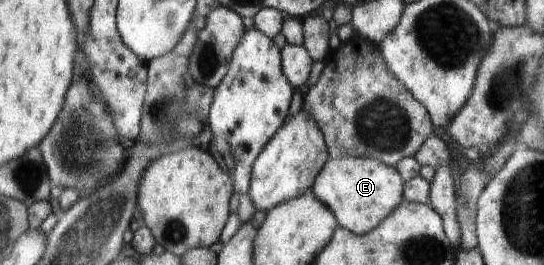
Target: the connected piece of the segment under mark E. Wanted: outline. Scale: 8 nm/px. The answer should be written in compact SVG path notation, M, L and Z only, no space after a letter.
M348 156L330 159L317 176L311 192L332 211L343 228L353 230L353 234L365 234L393 214L401 202L404 186L396 167L377 159Z

